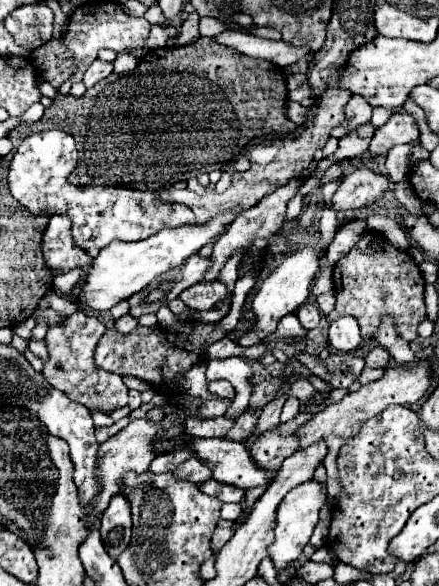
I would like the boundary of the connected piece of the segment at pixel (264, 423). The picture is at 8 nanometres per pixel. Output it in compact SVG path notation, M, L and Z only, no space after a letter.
M280 395L273 402L269 402L263 409L261 417L259 417L259 424L257 425L255 431L250 434L250 438L245 442L246 448L251 449L254 441L266 430L272 429L280 424L280 415L282 408L288 395Z

